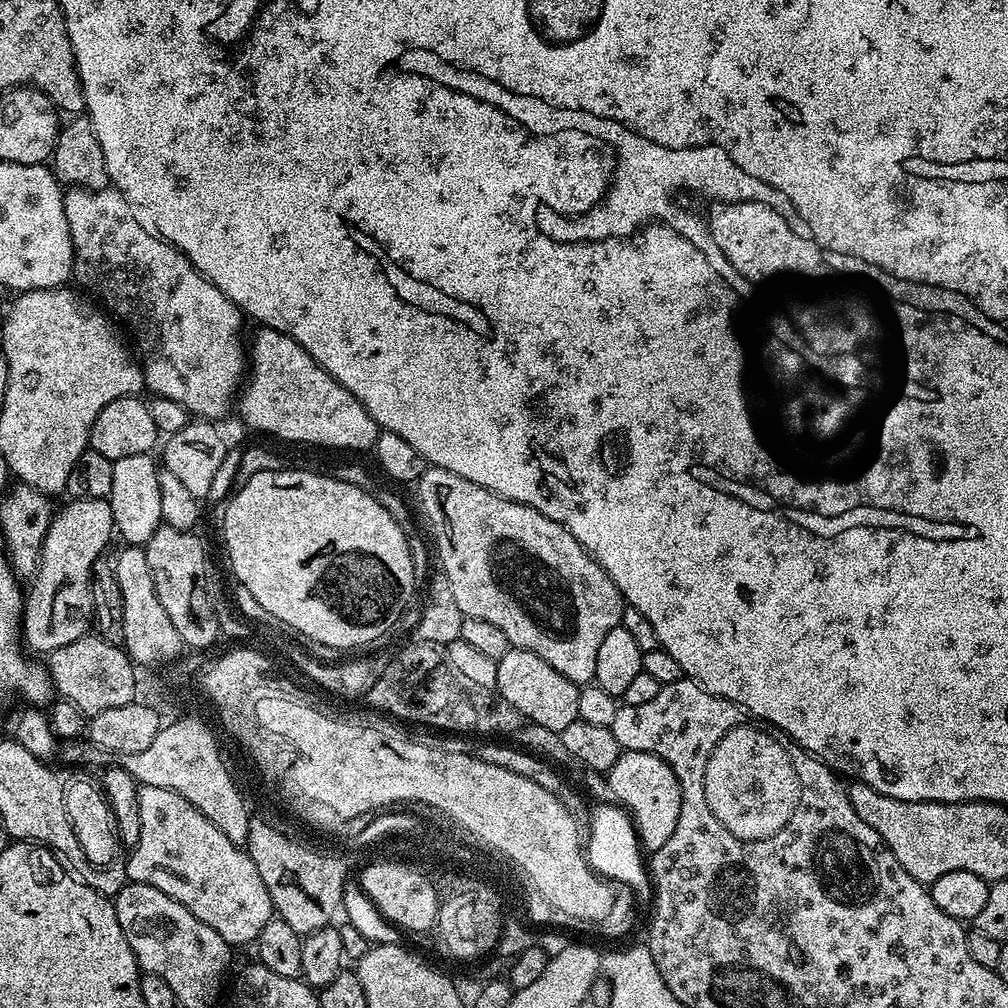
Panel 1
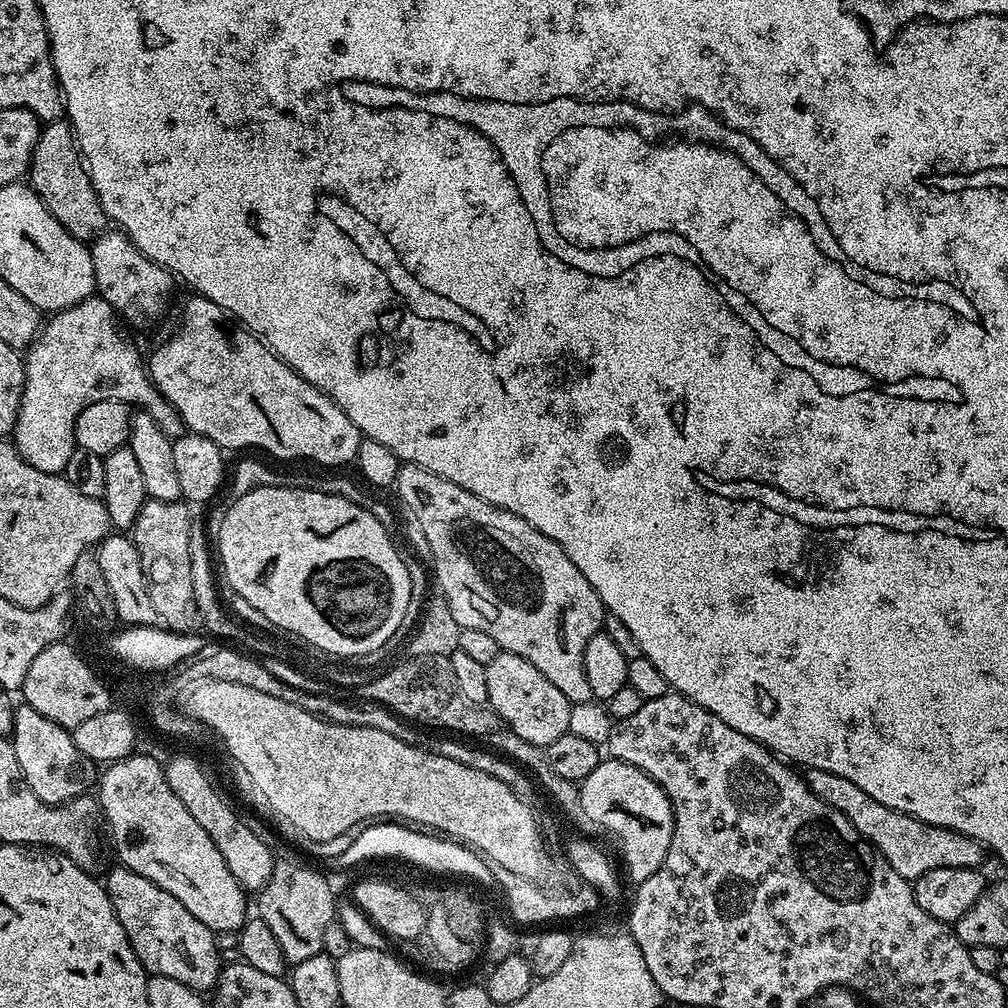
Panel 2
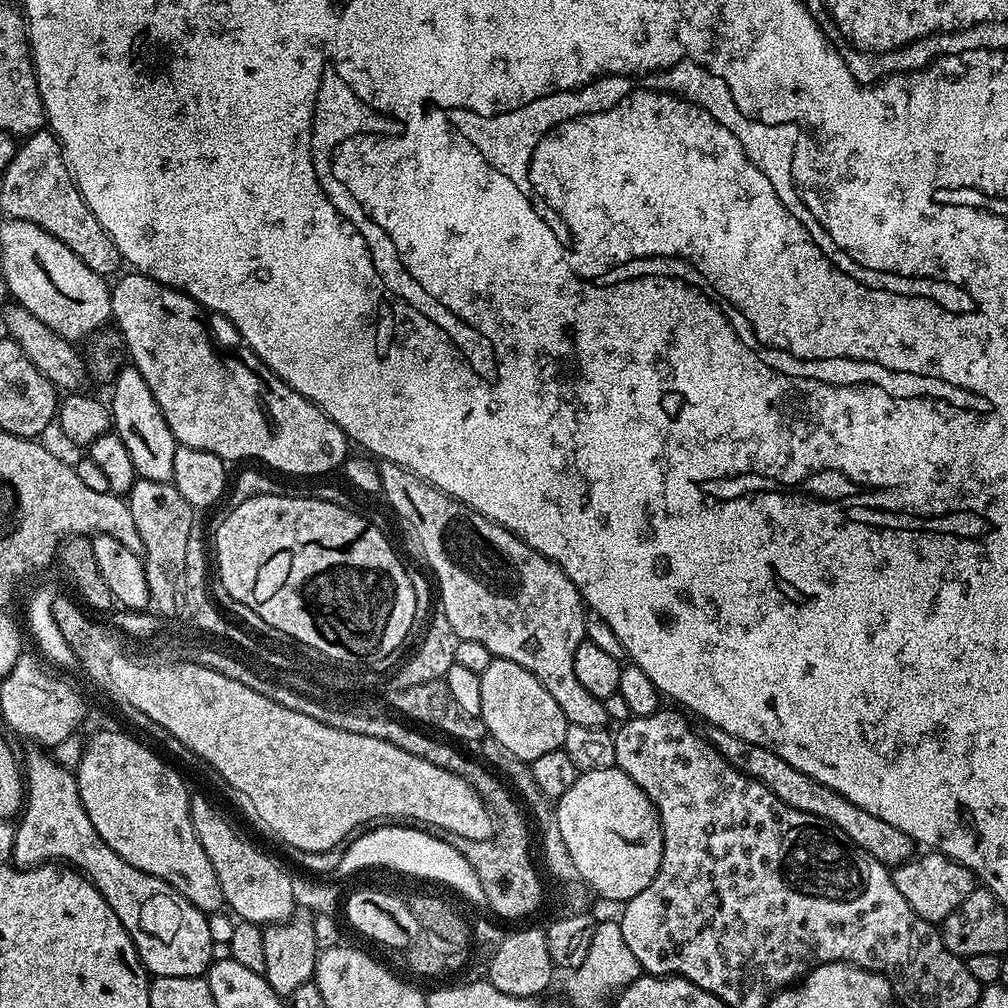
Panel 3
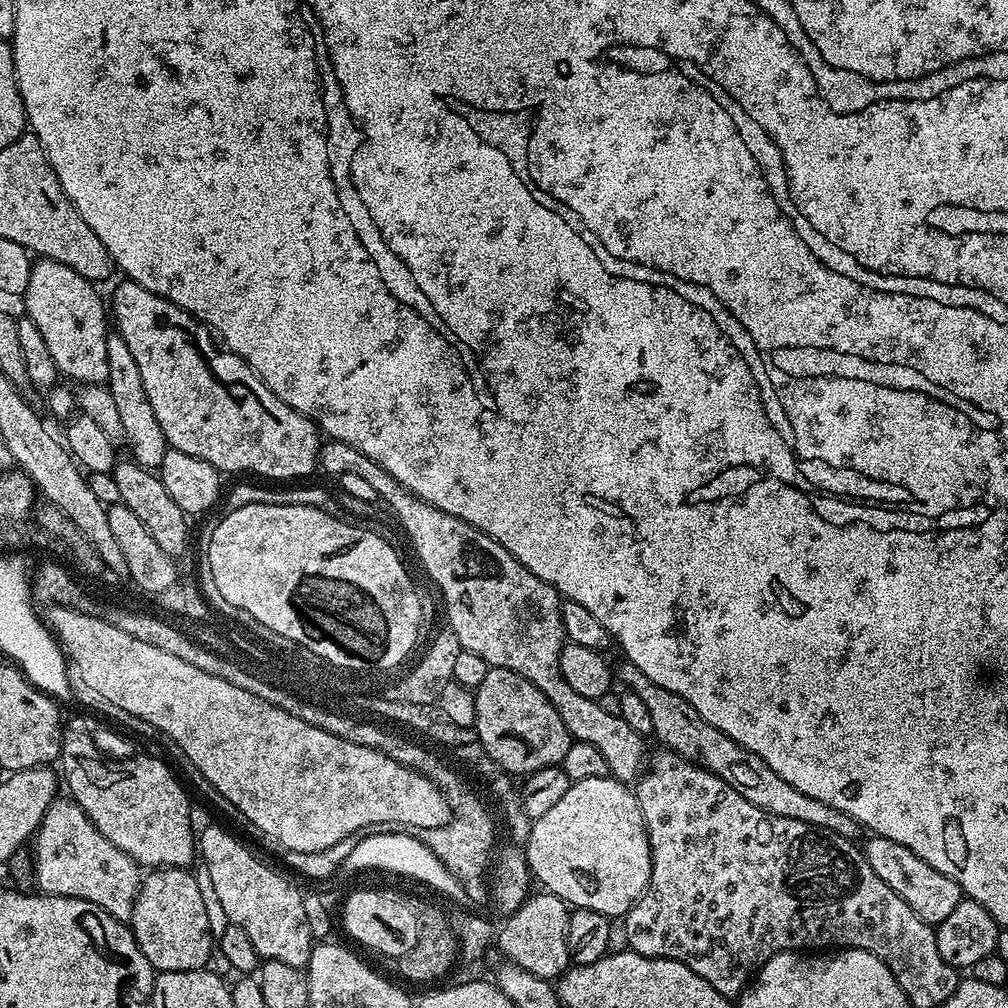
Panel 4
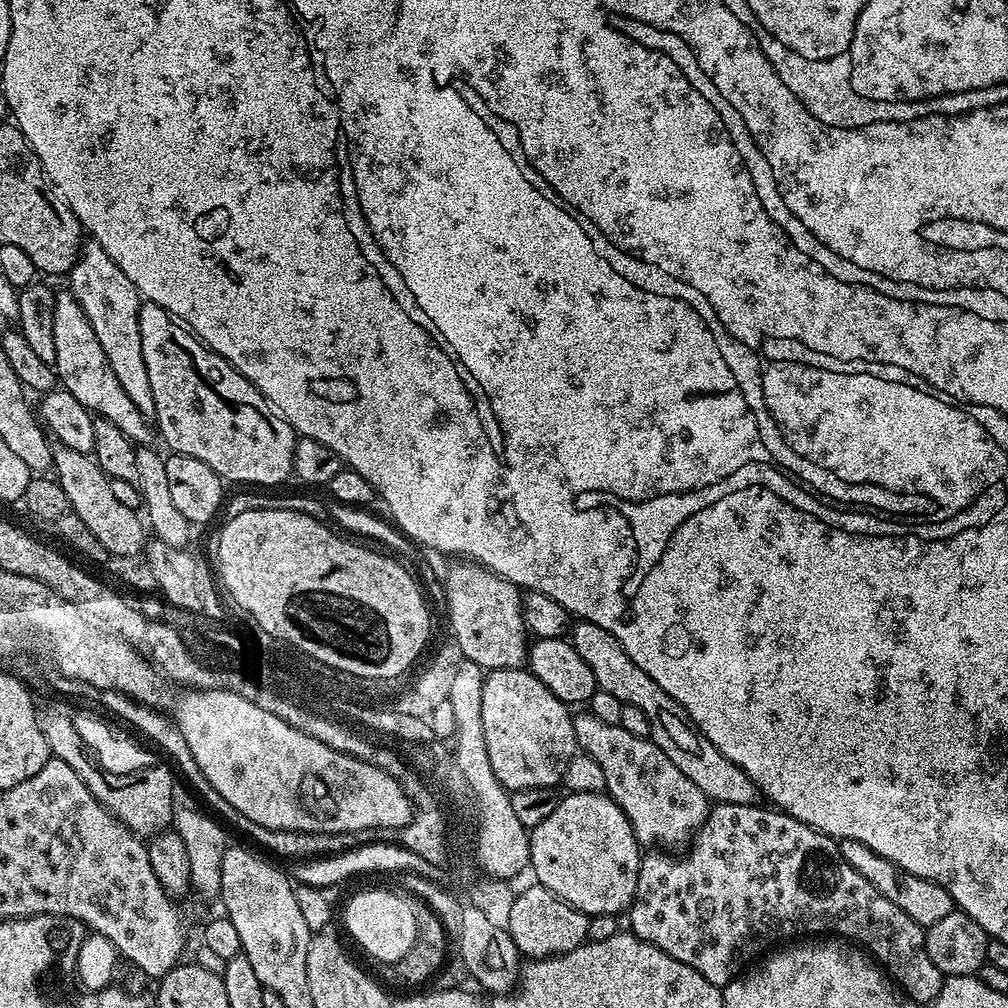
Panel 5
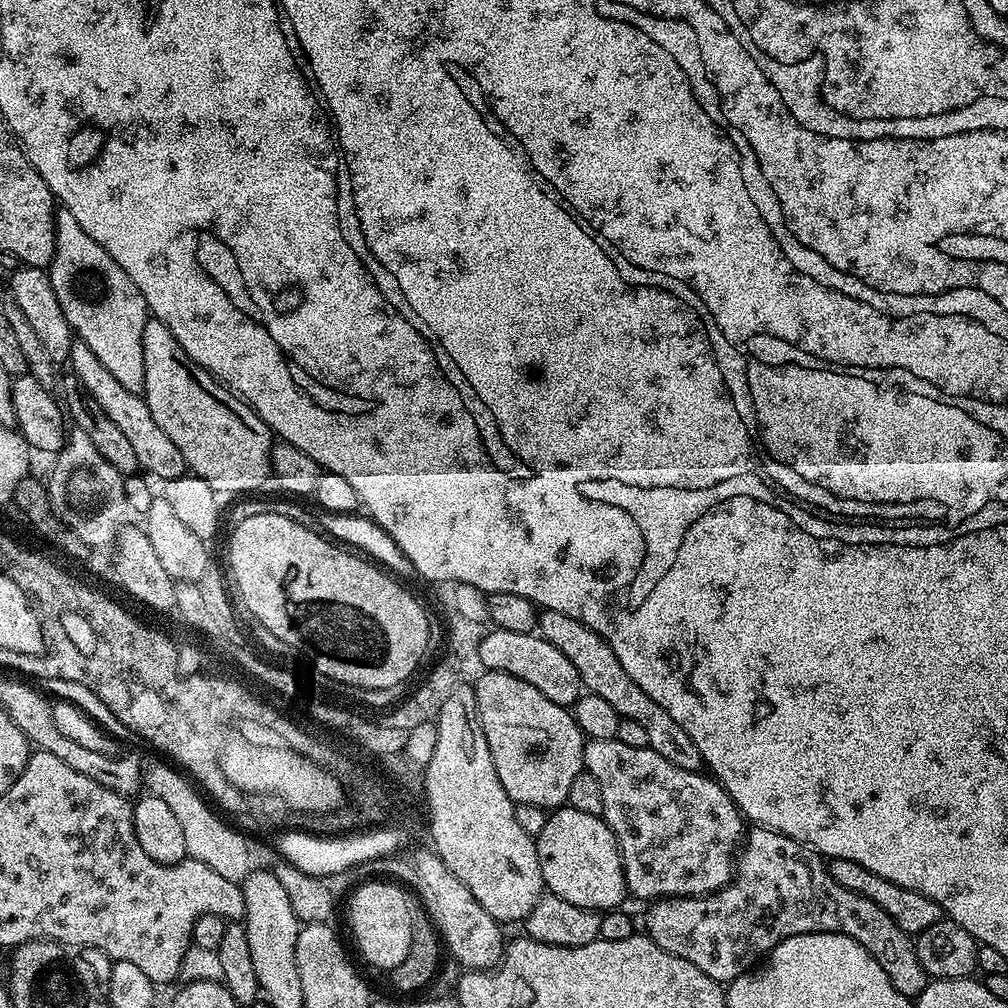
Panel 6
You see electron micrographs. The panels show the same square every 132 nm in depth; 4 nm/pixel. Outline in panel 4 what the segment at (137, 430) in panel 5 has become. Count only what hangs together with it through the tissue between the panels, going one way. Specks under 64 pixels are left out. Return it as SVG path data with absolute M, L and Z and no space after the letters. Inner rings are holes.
M43 258L37 259L30 270L30 286L26 286L22 303L27 319L38 326L46 347L50 350L50 358L54 358L57 373L69 381L77 380L80 386L100 386L108 379L108 355L106 342L110 335L110 320L106 315L106 304L100 301L96 293L97 285L93 281L82 278L70 266L62 266L62 262L54 262Z

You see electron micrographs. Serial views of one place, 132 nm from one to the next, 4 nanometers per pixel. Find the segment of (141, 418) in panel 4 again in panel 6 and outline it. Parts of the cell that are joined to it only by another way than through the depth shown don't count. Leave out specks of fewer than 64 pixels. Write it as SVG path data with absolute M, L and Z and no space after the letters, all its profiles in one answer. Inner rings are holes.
M62 206L56 209L56 245L47 273L75 339L90 346L98 362L102 362L126 390L143 393L146 362L142 362L142 330L150 318L148 304L138 286L130 282L130 274L126 274L126 270L78 226L78 218Z

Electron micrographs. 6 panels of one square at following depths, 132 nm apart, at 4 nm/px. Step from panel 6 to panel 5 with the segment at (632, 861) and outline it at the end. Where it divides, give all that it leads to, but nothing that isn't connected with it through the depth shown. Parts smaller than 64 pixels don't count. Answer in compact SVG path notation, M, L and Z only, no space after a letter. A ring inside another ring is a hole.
M587 710L577 711L572 725L577 749L598 762L606 778L607 795L624 811L641 846L668 850L671 844L691 841L694 834L699 833L710 811L708 796L702 794L651 739L629 734L619 724L602 722Z

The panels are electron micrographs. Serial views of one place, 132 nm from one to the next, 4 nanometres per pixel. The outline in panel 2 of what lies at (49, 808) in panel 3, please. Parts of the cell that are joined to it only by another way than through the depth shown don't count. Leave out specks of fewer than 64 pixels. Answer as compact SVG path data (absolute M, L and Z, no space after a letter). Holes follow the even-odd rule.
M21 703L15 713L10 739L14 746L14 754L18 754L22 774L34 794L38 794L38 798L42 798L47 804L57 806L72 802L75 796L82 795L86 761L78 746L74 744L71 731L26 703ZM115 867L109 870L108 877L103 877L102 883L114 906L114 914L118 914L118 922L122 922L122 930L126 930L126 938L142 962L144 971L174 978L174 982L182 982L182 986L190 986L201 994L207 993L207 988L208 991L215 989L222 963L214 933L202 926L202 922L198 922L198 918L194 918L194 914L190 914L178 898L162 890L162 886L150 882L150 878L142 878L142 874L134 874L128 868Z

